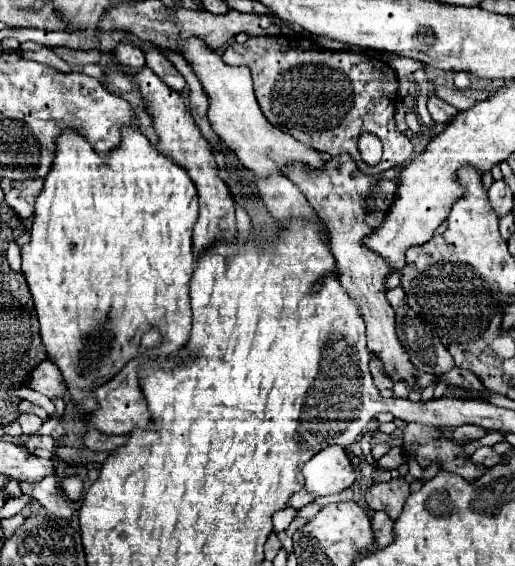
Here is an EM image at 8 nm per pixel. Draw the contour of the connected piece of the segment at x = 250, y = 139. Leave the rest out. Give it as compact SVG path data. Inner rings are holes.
M195 37L181 41L179 45L183 47L183 57L195 71L197 79L203 85L203 91L209 97L209 121L213 131L257 177L283 175L283 167L289 167L291 163L303 163L303 167L307 165L307 169L319 169L327 161L325 155L321 155L313 147L307 147L305 143L299 143L289 133L283 133L265 119L253 95L251 73L247 71L247 67L225 65L221 55L211 51L201 39Z

